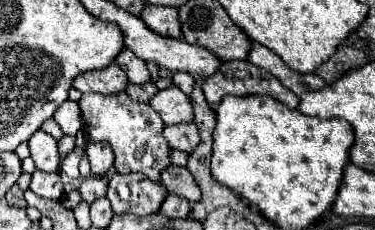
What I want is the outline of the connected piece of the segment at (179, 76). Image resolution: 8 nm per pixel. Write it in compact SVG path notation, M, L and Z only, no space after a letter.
M175 72L175 74L173 74L173 84L175 84L177 88L181 88L185 94L191 94L195 80L193 80L193 76L191 76L191 74L185 74L185 72Z

